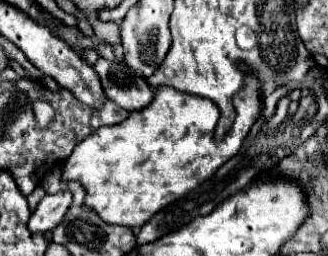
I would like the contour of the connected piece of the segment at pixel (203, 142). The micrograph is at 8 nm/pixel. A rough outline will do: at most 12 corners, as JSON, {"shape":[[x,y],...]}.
{"shape":[[241,63],[217,141],[209,99],[151,107],[75,145],[63,181],[105,223],[141,229],[239,153],[263,111]]}

